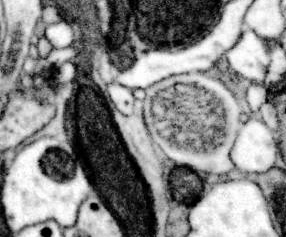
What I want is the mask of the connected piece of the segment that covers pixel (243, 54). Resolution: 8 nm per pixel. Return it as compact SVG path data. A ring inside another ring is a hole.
M244 31L242 39L226 53L226 59L240 77L254 83L264 81L270 63L268 47L254 31Z

